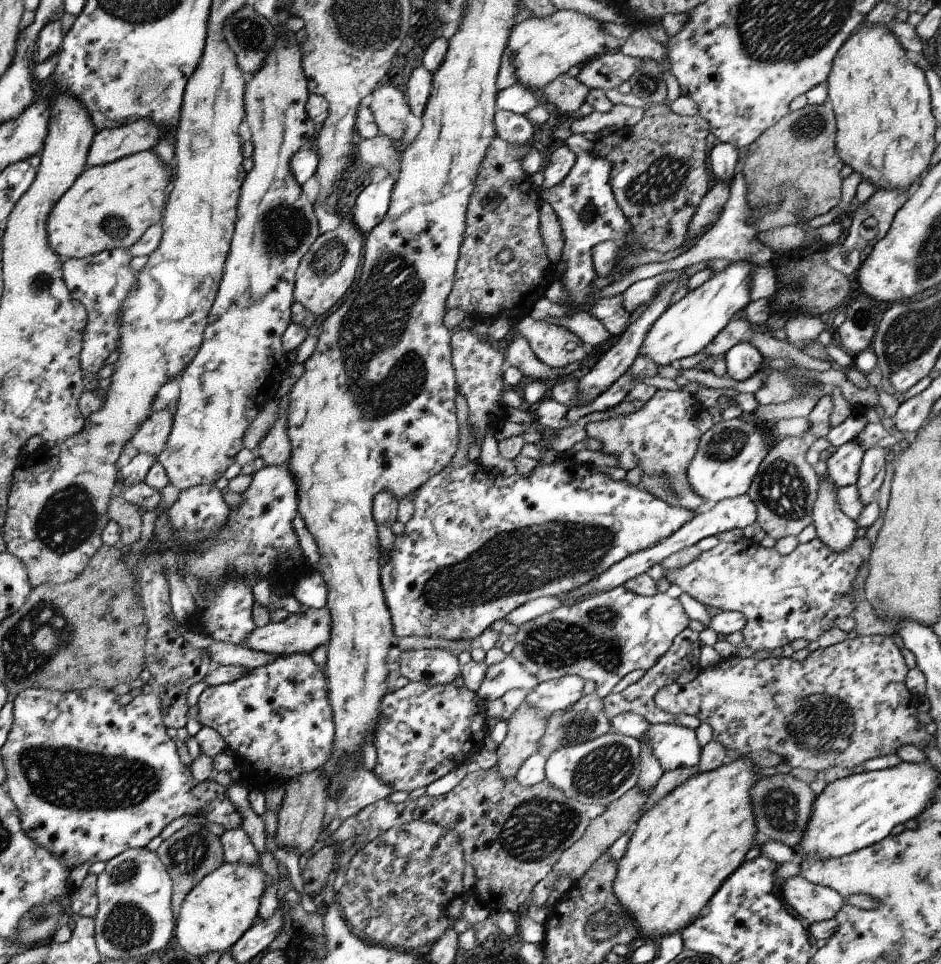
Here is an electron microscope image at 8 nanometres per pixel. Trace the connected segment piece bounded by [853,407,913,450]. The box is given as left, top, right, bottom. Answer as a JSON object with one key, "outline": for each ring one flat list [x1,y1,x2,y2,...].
{"outline":[[873,408,866,409,866,425,853,440,856,440,861,444,864,450,870,450,875,446,881,446,884,448,891,448,893,444,899,443,908,439,911,441,913,437,907,433,901,433,896,431,894,434,884,429,884,426,876,417,876,411]]}

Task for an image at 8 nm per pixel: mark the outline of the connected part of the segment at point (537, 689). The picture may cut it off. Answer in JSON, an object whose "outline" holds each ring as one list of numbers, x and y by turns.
{"outline":[[566,675,538,683,527,691,525,702,538,711,546,710,549,714,564,710,582,696,585,680,578,675]]}

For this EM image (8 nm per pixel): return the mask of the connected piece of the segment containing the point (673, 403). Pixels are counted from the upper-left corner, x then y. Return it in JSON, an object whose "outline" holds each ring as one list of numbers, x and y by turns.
{"outline":[[658,389,652,398,645,402,640,408,627,415,614,415,603,421,588,422,585,425,588,438,594,438,602,443,601,451,604,454,612,454,618,460,617,466,623,466,625,470,637,466,642,470,641,481,637,484,639,489,651,492,660,500,666,501,669,505,683,506,685,509,695,511,704,499,694,492,687,477,687,466,696,454,701,436,697,425,698,414,705,410,702,404,698,403,693,394,682,390,669,391]]}

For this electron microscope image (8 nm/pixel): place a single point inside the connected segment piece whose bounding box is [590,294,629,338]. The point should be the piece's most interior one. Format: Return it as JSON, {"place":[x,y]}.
{"place":[610,311]}

